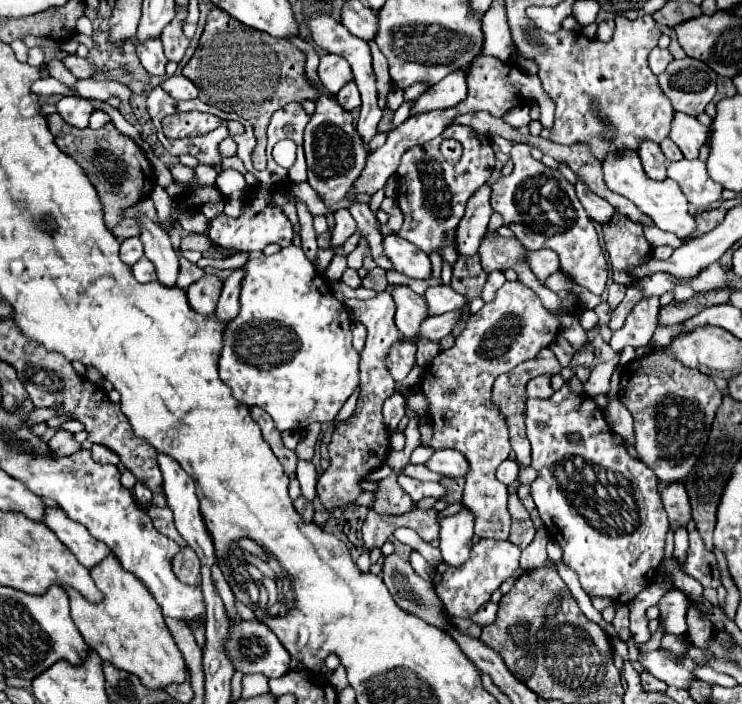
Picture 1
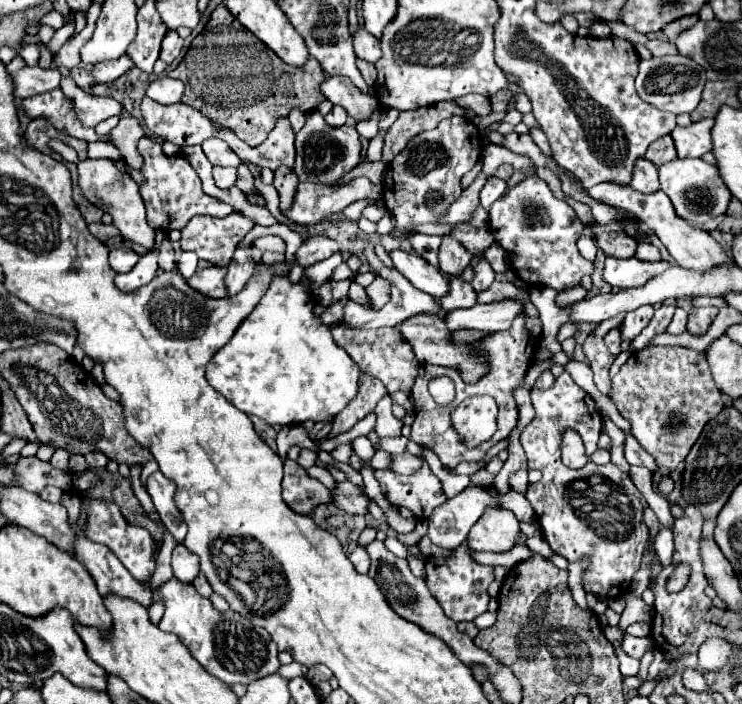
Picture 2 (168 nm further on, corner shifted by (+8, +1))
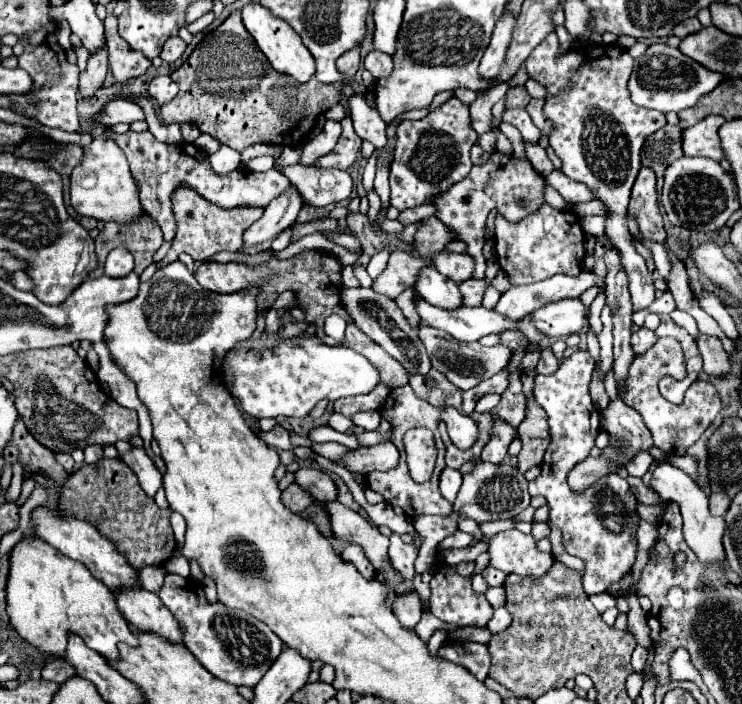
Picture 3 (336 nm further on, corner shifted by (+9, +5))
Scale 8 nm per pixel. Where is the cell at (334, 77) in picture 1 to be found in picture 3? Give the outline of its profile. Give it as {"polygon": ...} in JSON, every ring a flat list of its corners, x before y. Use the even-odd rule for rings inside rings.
{"polygon":[[354,94,348,100,350,118,354,122,354,130,362,140,374,144,374,148,386,146,386,124,380,120,380,114,368,106,364,94]]}

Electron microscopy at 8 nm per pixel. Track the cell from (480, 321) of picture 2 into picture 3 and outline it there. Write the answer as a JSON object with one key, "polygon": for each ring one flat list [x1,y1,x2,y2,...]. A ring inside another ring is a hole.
{"polygon":[[580,272,580,276,552,276,536,284,512,286,500,296,500,302,494,310,518,320,524,314,550,302,558,302,564,298,580,298,582,292,594,286,596,280,598,276,594,272]]}

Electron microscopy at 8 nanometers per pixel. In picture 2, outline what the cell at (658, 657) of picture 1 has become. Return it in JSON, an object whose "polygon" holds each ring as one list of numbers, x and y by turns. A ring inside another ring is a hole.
{"polygon":[[615,646,615,654,617,654,619,662,621,662,621,674,623,676,635,676,639,672,640,661,631,658,627,652,623,652,621,646]]}

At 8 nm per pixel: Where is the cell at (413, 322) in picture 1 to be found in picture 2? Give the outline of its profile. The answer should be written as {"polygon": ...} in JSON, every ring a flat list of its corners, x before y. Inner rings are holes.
{"polygon":[[419,314,419,316,411,316,407,320,403,320,399,326,399,332,403,334,403,338,413,346,415,358,423,364,439,364,439,366,451,366,461,370,461,374,465,376,465,380,473,382,479,380,485,374,485,358,473,354,471,346,463,344,463,346,453,346,451,344,451,332,447,332,445,322,437,316,437,314]]}

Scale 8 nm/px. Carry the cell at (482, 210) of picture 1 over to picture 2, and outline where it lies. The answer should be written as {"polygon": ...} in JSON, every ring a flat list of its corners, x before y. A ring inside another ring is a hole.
{"polygon":[[451,234,443,236,441,248,439,248,439,268,449,274,459,274,465,266,469,266,469,260,473,256,461,248,461,242,457,242]]}

